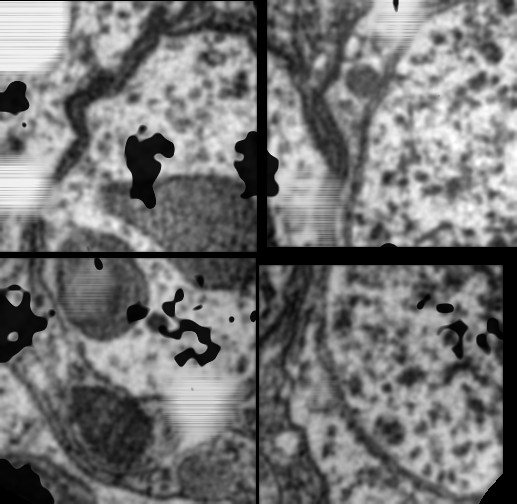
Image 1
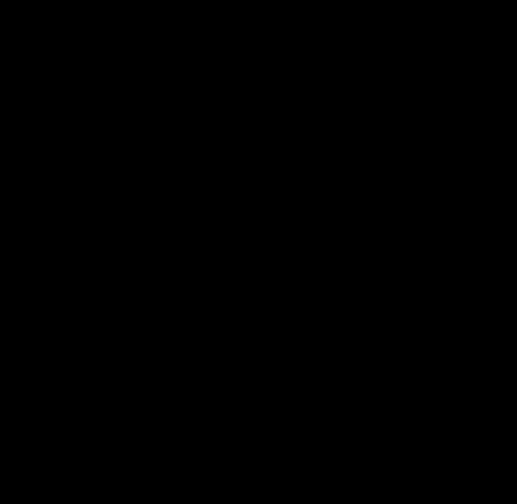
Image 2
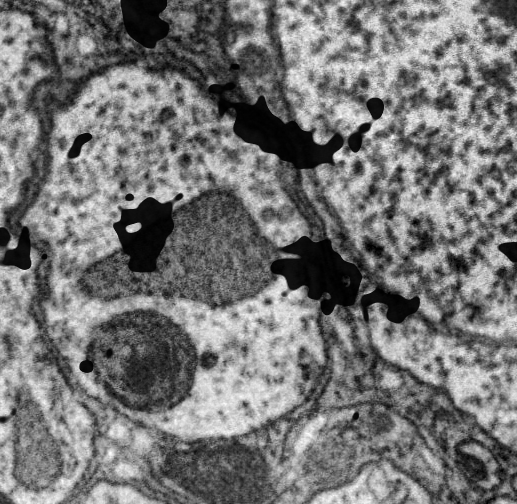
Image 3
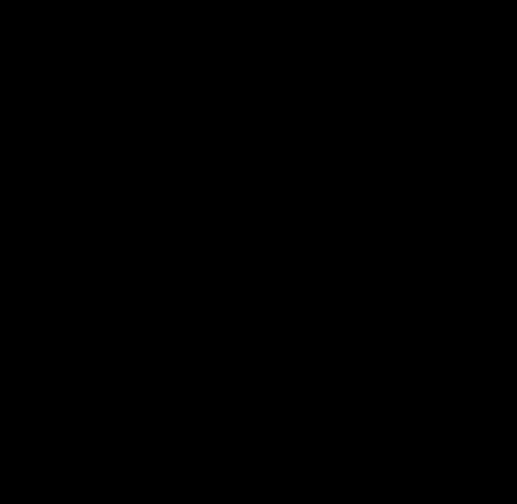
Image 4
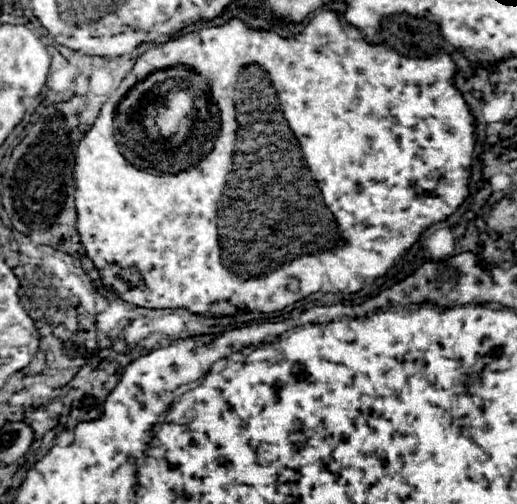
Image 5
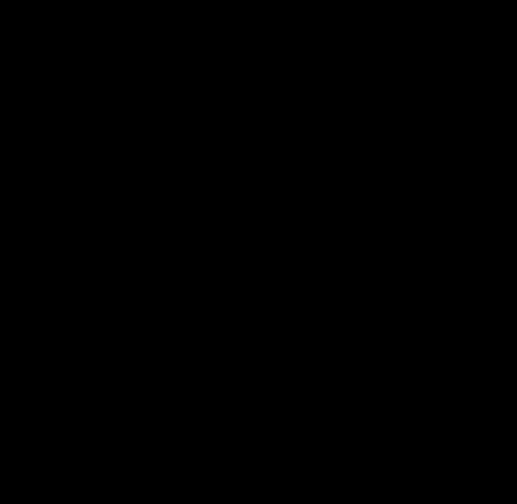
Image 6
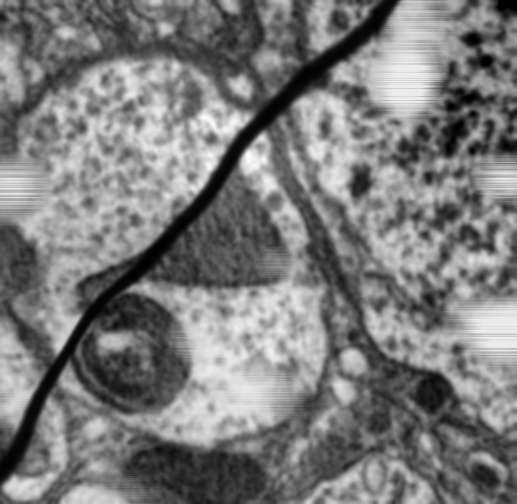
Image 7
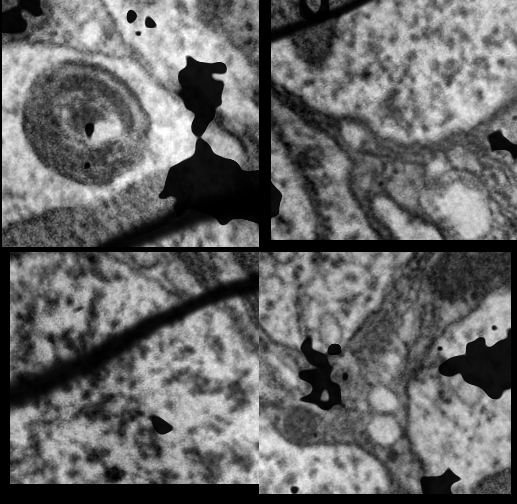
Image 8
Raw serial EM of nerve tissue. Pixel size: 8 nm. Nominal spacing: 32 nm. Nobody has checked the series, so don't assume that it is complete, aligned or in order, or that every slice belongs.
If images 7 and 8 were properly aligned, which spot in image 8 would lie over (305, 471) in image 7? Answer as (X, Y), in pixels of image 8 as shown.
(395, 310)

